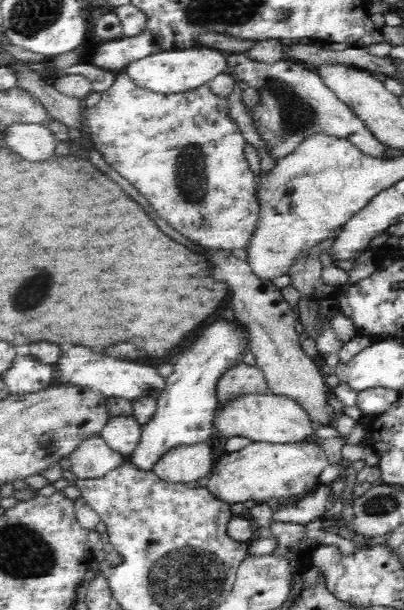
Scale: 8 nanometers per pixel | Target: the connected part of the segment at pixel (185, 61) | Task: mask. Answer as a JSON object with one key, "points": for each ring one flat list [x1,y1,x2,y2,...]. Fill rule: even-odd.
{"points":[[195,45,193,48,182,48,181,50,161,51,155,55,146,56,129,63,124,69,134,86,161,94,181,93,193,90,211,82,217,75,227,73,227,53]]}

